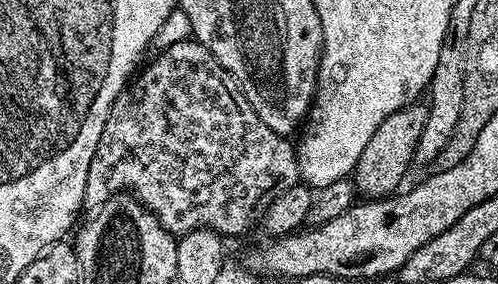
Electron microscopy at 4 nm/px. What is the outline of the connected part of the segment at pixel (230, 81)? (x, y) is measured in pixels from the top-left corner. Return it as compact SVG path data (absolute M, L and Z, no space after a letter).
M198 40L177 42L177 46L162 49L158 55L113 102L93 162L89 162L83 203L88 209L97 210L109 198L133 194L176 238L198 228L212 228L224 238L239 236L254 224L256 227L263 213L285 190L300 183L296 145L257 118L257 110L249 106L238 82Z

